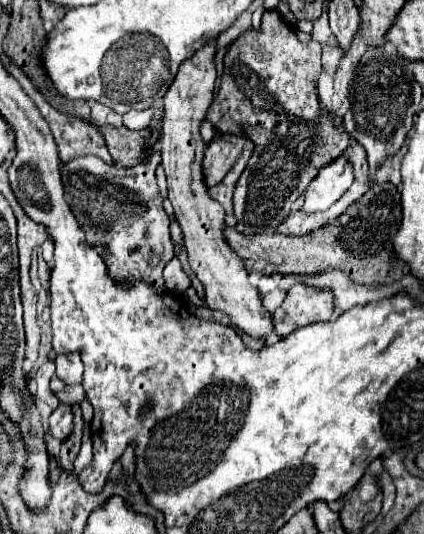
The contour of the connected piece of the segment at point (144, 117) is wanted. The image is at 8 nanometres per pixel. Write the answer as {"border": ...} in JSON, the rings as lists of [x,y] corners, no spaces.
{"border":[[[146,109],[143,111],[131,110],[122,117],[124,119],[124,127],[126,129],[144,129],[150,125],[152,117],[158,119],[158,115],[162,115],[160,109]]]}

